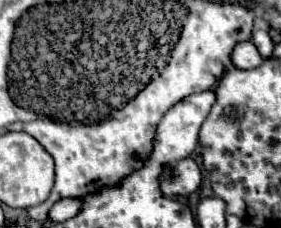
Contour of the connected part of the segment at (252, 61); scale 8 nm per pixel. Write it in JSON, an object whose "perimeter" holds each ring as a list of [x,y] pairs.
{"perimeter":[[[245,40],[235,44],[235,50],[231,52],[231,62],[239,70],[249,70],[249,68],[257,68],[263,62],[263,58],[257,52],[255,44],[251,40]]]}

